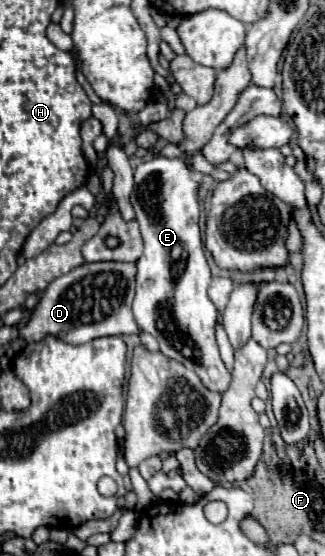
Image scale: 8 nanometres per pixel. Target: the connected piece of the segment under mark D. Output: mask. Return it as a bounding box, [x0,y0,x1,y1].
[20,263,140,345]

